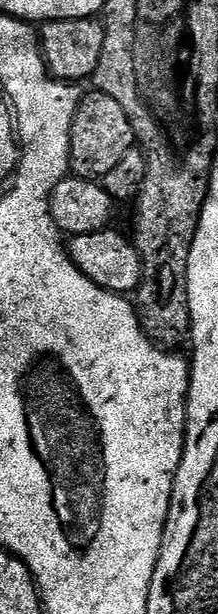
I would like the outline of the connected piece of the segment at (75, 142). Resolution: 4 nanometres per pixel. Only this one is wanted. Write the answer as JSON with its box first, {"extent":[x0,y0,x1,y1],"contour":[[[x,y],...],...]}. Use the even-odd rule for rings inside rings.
{"extent":[70,90,135,182],"contour":[[[97,90],[87,91],[78,104],[70,131],[70,172],[85,180],[101,182],[104,174],[114,169],[135,144],[132,122],[128,122],[120,102]]]}

